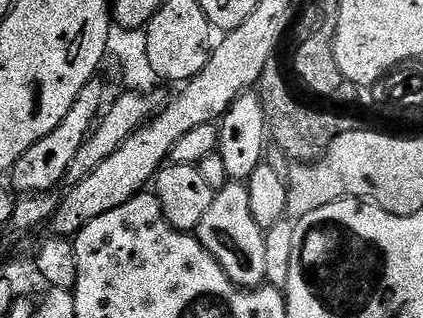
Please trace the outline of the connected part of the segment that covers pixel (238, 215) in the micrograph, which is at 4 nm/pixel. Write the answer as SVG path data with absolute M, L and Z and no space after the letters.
M228 180L221 189L215 190L212 202L206 215L202 215L202 223L194 231L194 235L210 251L210 255L226 271L226 275L241 289L258 289L265 284L266 275L266 239L265 230L250 215L250 191L242 181Z

